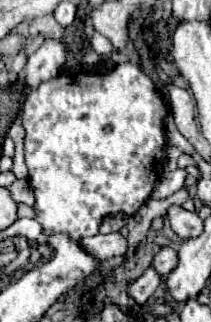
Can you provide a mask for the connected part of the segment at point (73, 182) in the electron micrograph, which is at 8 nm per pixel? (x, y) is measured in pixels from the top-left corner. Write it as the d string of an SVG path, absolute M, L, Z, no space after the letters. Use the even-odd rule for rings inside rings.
M126 62L120 64L118 68L114 68L108 74L78 74L78 76L56 76L44 84L40 84L38 90L30 92L26 102L24 102L24 110L20 116L20 122L26 128L26 142L24 142L24 154L26 154L26 166L30 172L30 188L34 190L36 196L36 220L44 226L46 234L52 232L62 232L72 236L74 240L82 240L86 236L94 236L98 234L98 226L106 216L112 214L134 214L148 198L150 192L154 188L154 182L158 180L158 176L162 174L162 164L164 164L164 150L166 150L166 138L164 138L164 118L166 118L166 106L154 86L154 82L142 72L142 68L138 64ZM106 126L112 126L110 132L106 132Z

